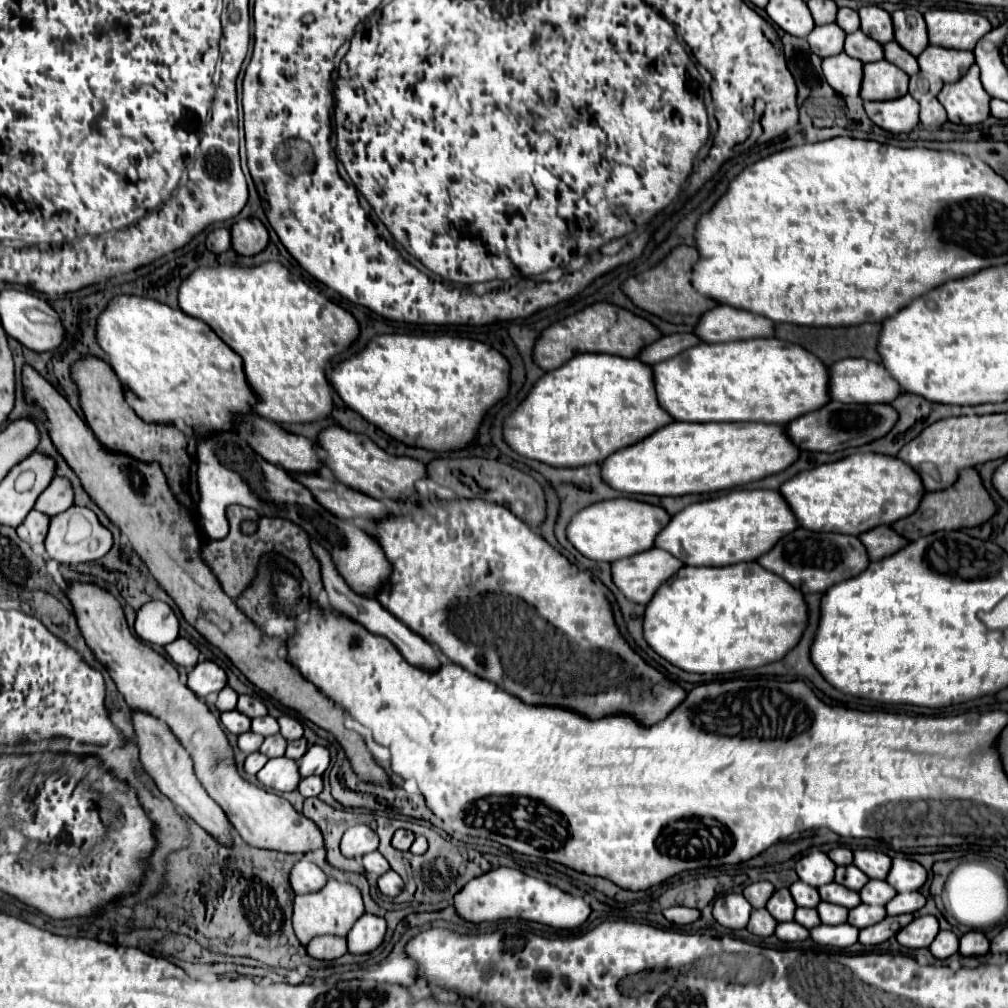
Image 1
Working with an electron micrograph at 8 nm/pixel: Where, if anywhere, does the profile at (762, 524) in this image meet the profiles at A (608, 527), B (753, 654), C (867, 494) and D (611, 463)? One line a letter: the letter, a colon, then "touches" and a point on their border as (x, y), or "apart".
A: touches (659, 531)
B: touches (719, 566)
C: touches (788, 508)
D: touches (731, 488)

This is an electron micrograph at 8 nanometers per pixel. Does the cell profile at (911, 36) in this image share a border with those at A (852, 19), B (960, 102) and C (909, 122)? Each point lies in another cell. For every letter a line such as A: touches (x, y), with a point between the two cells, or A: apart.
A: apart
B: apart
C: apart

